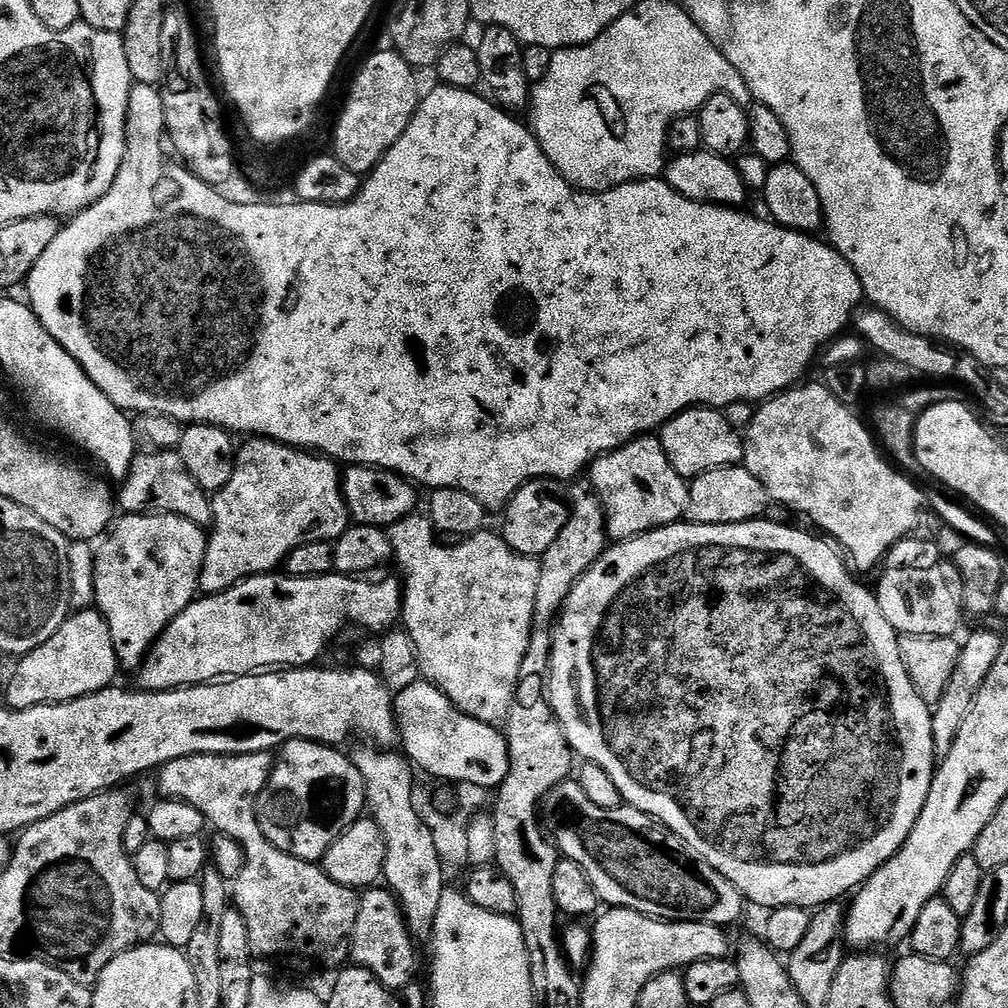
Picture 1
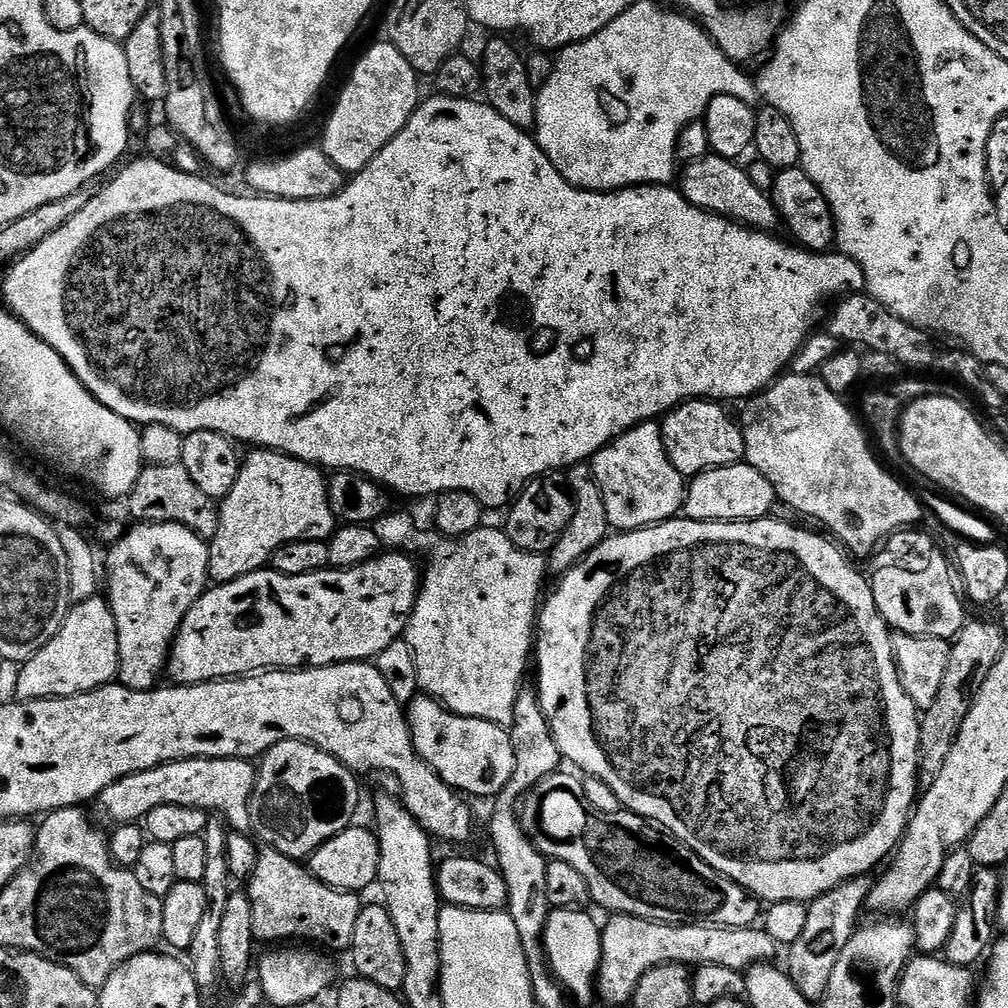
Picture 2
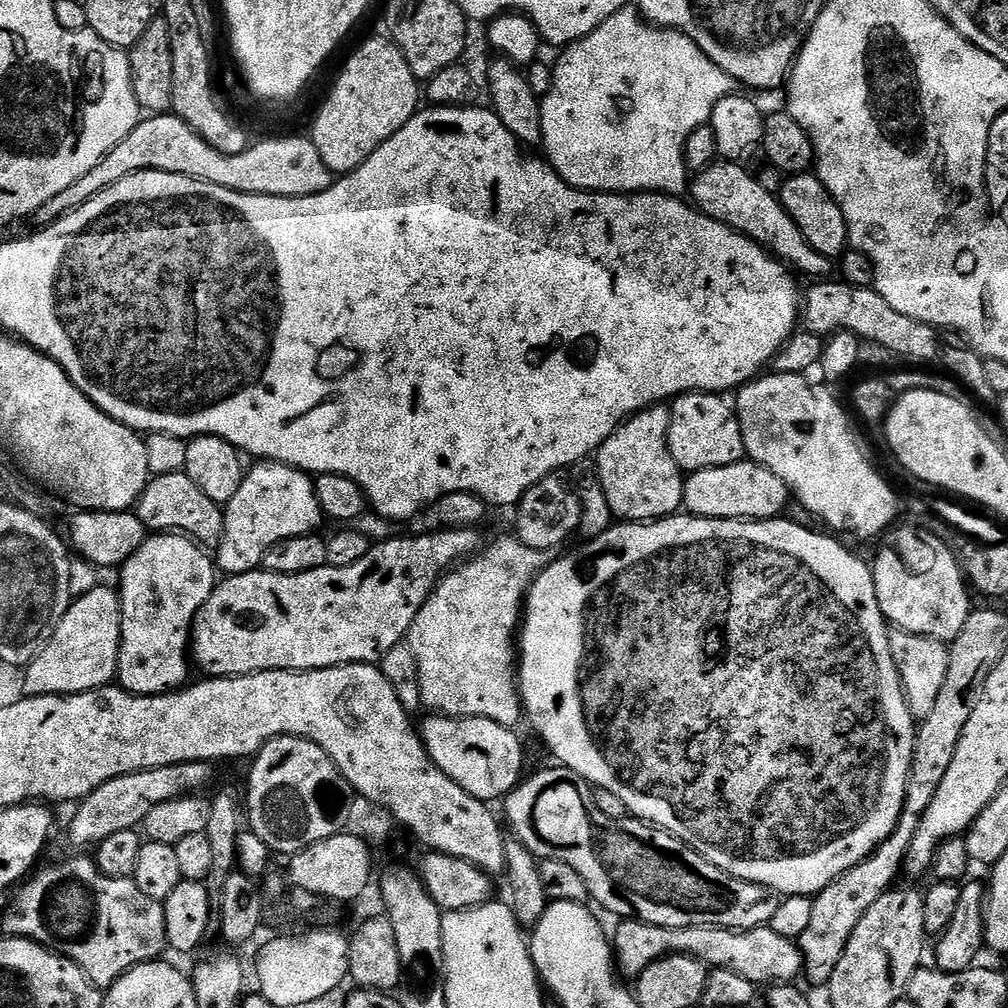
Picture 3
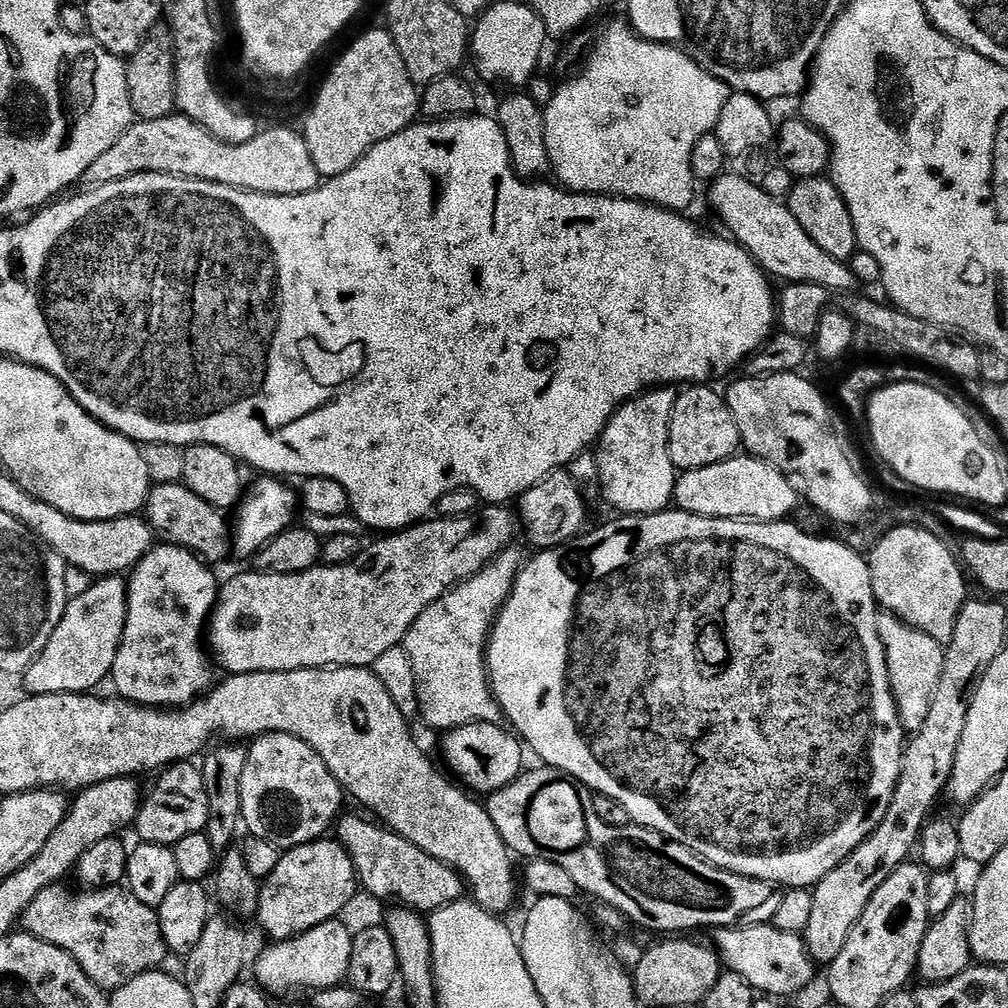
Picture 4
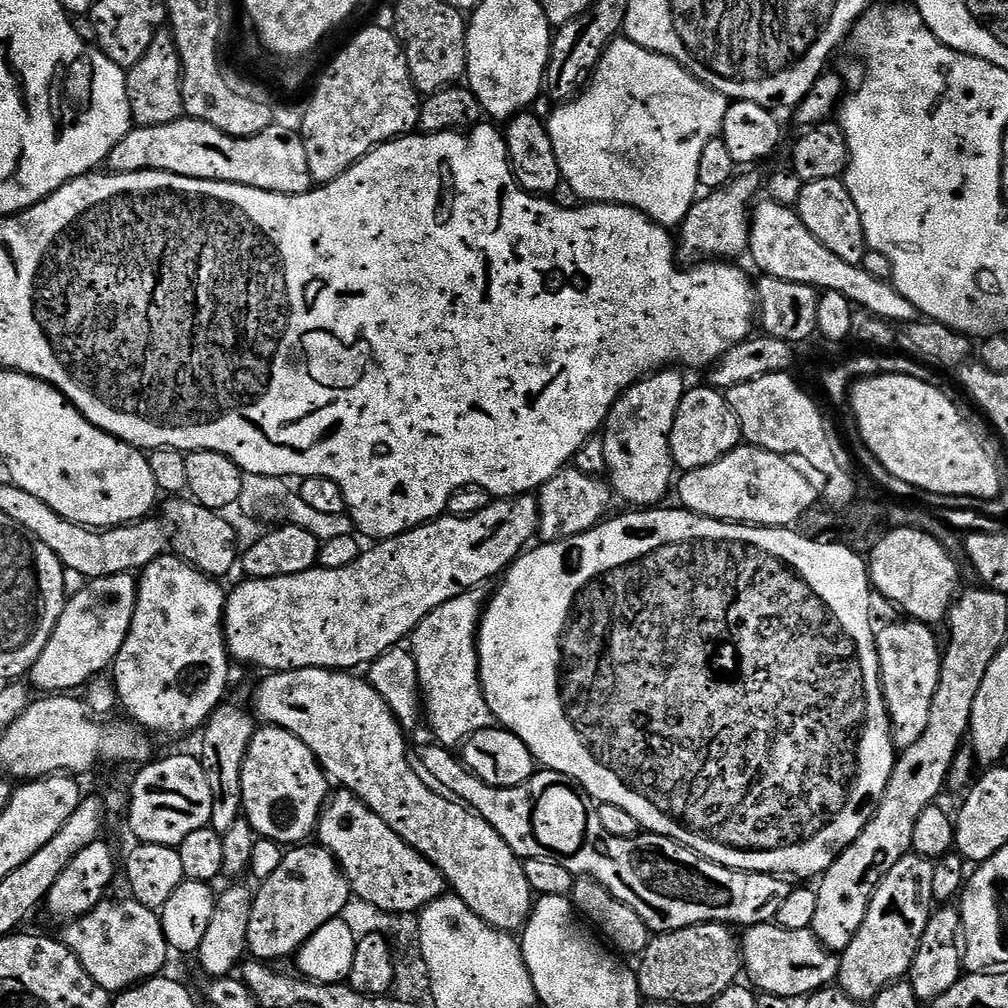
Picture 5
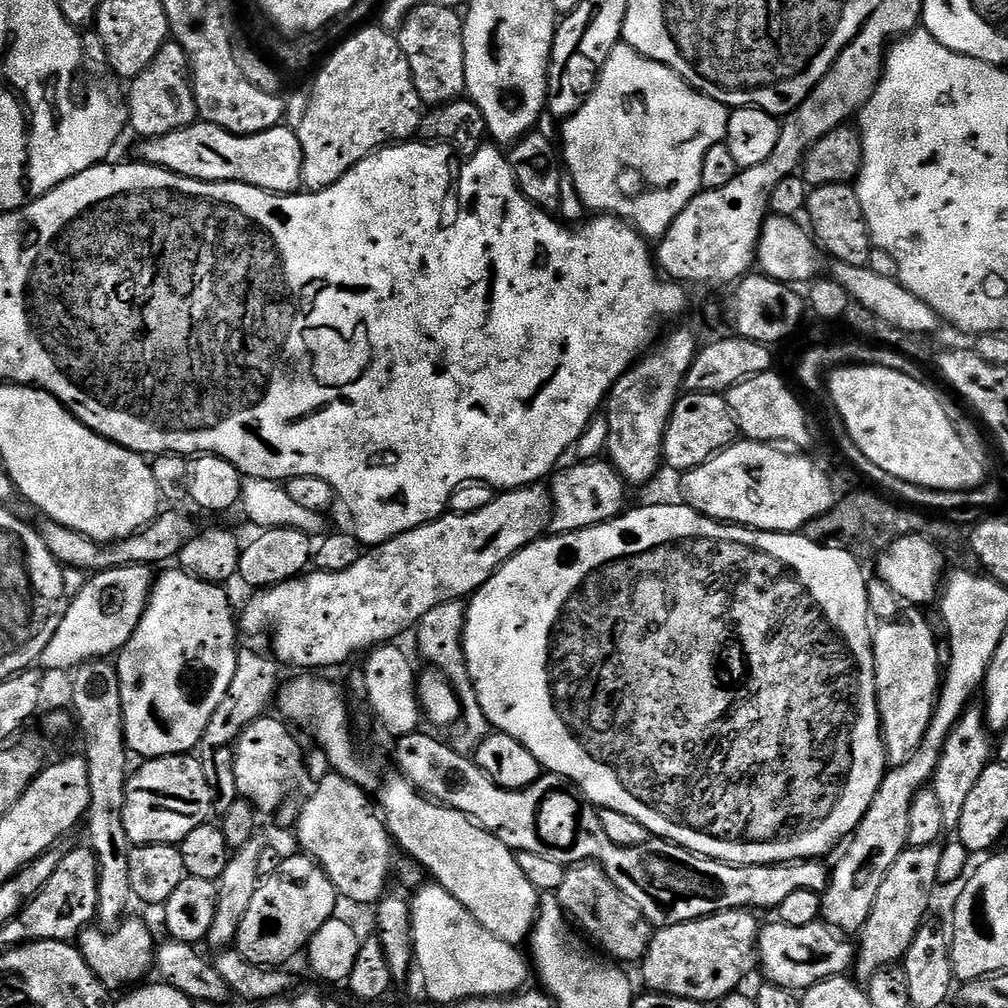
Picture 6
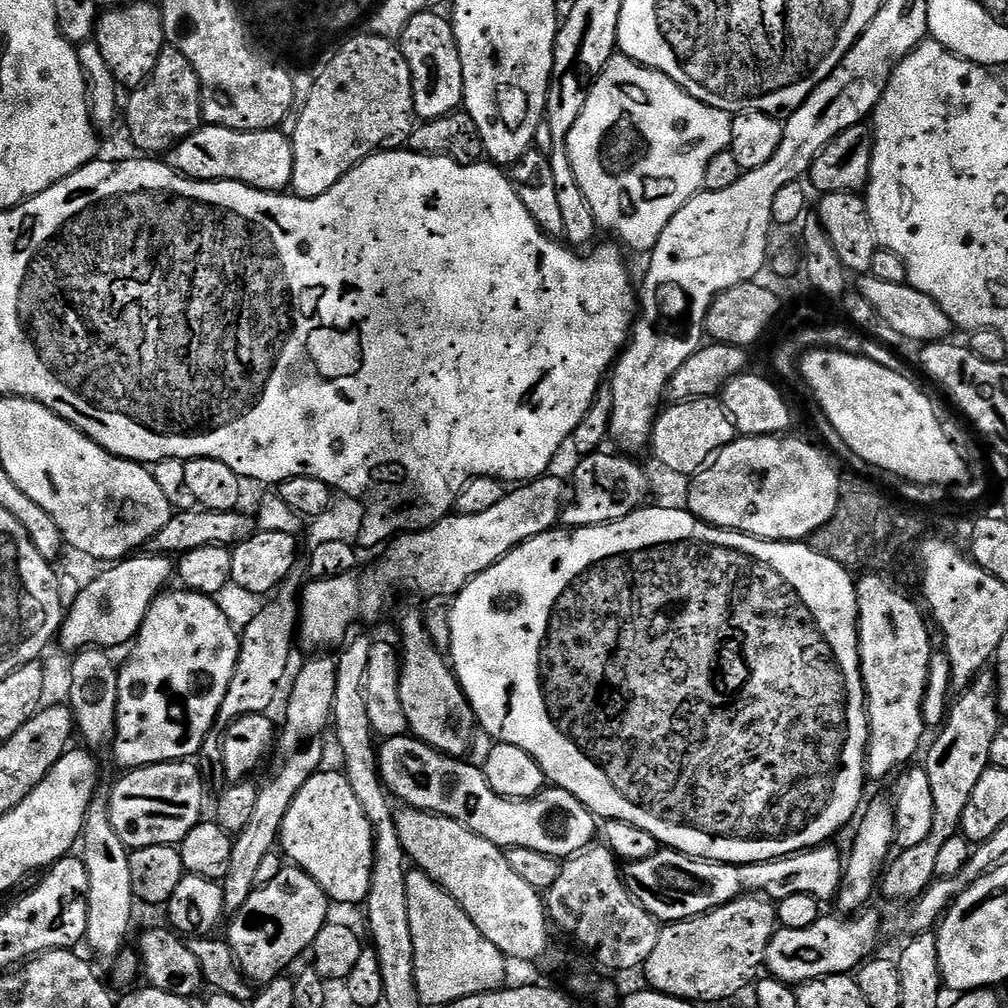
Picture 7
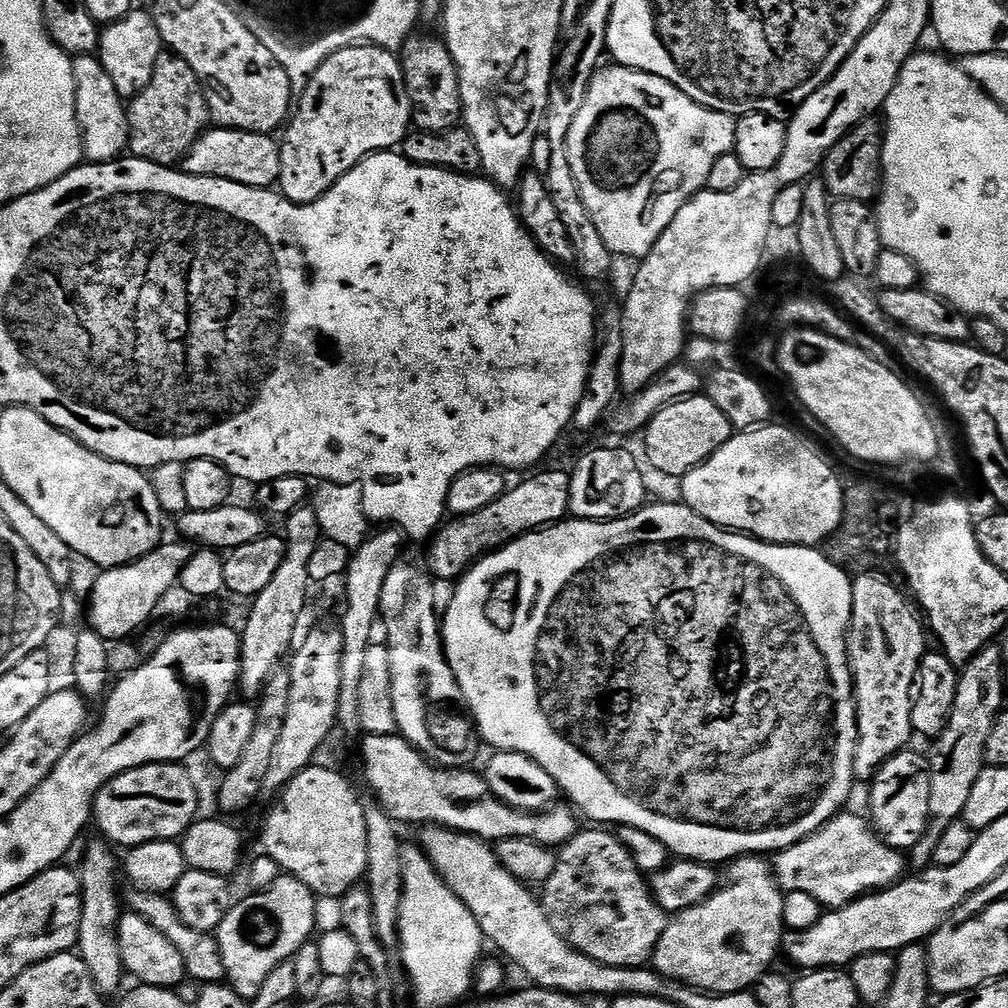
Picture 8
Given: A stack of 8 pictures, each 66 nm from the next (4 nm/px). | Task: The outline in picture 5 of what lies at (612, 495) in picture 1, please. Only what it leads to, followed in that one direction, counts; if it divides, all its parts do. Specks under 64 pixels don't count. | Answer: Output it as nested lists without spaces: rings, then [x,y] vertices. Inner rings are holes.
[[[669,366],[631,384],[614,402],[604,421],[602,435],[606,446],[606,480],[611,491],[619,499],[621,496],[628,506],[643,510],[659,505],[668,487],[671,484],[673,487],[674,465],[668,439],[686,391],[683,375],[683,371]]]

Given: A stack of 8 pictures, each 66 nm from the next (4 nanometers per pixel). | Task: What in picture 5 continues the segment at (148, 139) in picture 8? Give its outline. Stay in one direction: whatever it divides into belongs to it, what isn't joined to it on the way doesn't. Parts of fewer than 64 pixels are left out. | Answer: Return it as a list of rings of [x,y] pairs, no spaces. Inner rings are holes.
[[[171,31],[156,32],[154,42],[150,42],[150,46],[146,46],[146,54],[142,54],[142,59],[134,67],[127,69],[126,75],[130,110],[133,121],[139,127],[166,126],[185,115],[182,86],[180,85],[184,77],[184,67]]]

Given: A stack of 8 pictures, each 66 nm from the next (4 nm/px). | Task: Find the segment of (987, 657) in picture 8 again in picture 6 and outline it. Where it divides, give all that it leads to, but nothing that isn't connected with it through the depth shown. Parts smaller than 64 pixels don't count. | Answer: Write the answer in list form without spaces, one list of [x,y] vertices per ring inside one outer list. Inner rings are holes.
[[[969,706],[962,718],[954,726],[946,746],[942,746],[942,758],[938,758],[938,766],[934,770],[930,787],[938,794],[938,803],[942,808],[942,822],[945,829],[955,830],[962,818],[962,806],[966,806],[966,797],[972,793],[978,778],[982,778],[982,770],[993,759],[994,744],[988,741],[990,729],[984,713],[979,707]],[[939,843],[921,848],[905,848],[904,853],[890,866],[878,898],[870,910],[870,918],[858,933],[858,947],[854,952],[854,972],[861,981],[867,982],[879,974],[883,968],[893,967],[903,961],[910,950],[921,924],[925,923],[928,912],[928,891],[937,887],[936,871],[938,858],[942,858],[942,847]]]

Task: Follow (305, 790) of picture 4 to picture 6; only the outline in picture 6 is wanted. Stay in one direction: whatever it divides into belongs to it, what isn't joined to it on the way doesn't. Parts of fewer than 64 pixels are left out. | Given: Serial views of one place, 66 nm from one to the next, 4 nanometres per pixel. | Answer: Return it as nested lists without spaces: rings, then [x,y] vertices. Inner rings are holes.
[[[259,716],[244,728],[236,743],[234,758],[236,791],[243,799],[249,800],[260,814],[278,811],[308,780],[304,752],[292,737],[293,729],[283,719],[273,716]]]

